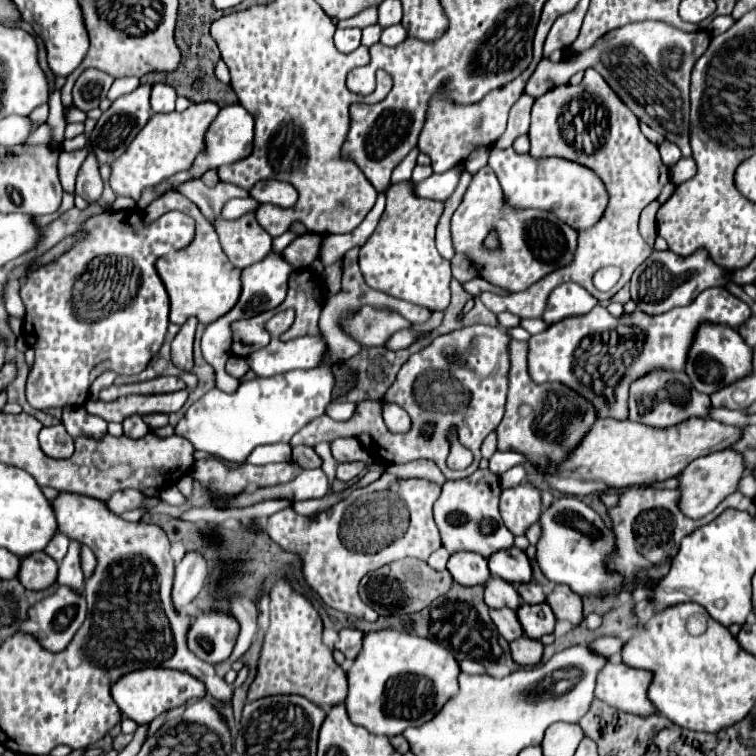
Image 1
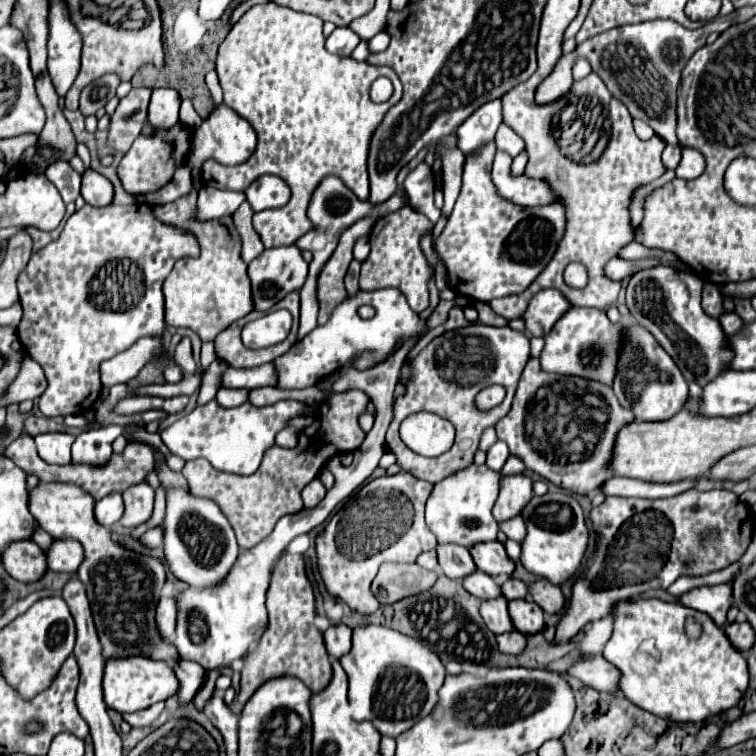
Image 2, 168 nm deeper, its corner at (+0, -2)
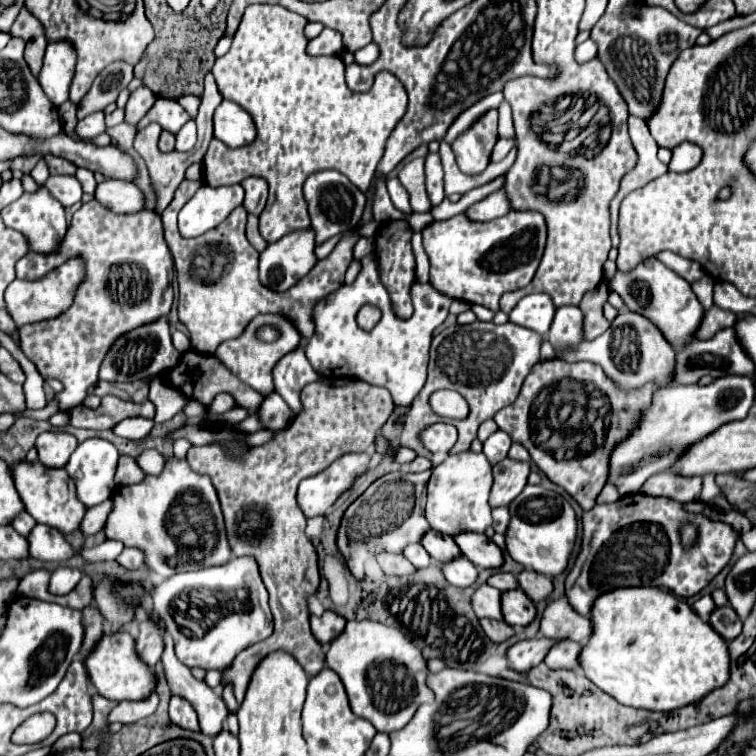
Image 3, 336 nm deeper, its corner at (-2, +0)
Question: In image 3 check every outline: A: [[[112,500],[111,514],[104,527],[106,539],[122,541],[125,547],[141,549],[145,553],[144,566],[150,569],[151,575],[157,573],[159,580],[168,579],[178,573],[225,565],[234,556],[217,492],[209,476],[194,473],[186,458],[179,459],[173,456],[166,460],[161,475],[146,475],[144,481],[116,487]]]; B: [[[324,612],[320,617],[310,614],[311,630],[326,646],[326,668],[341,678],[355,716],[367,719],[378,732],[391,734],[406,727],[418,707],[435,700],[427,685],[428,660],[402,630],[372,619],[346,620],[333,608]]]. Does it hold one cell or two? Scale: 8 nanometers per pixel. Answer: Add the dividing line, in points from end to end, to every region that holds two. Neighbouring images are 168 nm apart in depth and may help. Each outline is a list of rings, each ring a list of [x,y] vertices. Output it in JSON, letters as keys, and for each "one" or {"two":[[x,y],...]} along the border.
{"A":"one","B":{"two":[[347,620],[342,633],[326,646]]}}

